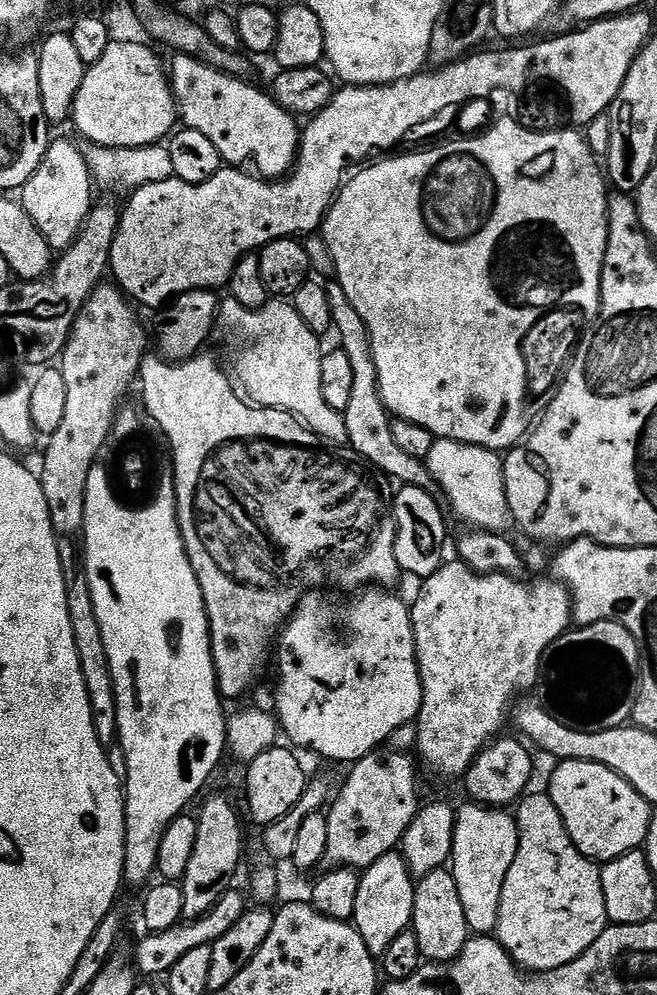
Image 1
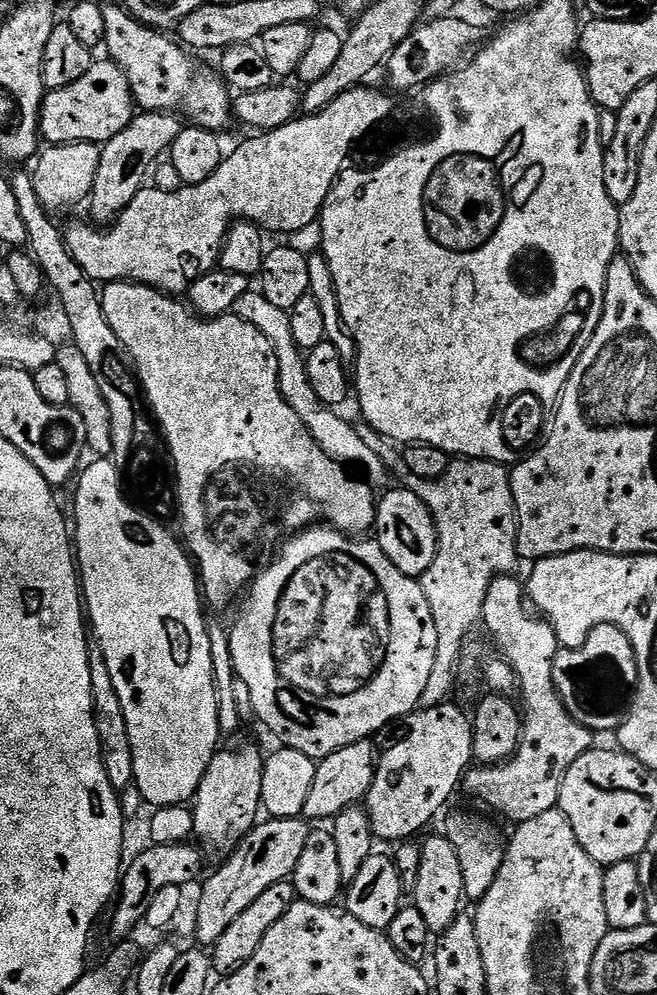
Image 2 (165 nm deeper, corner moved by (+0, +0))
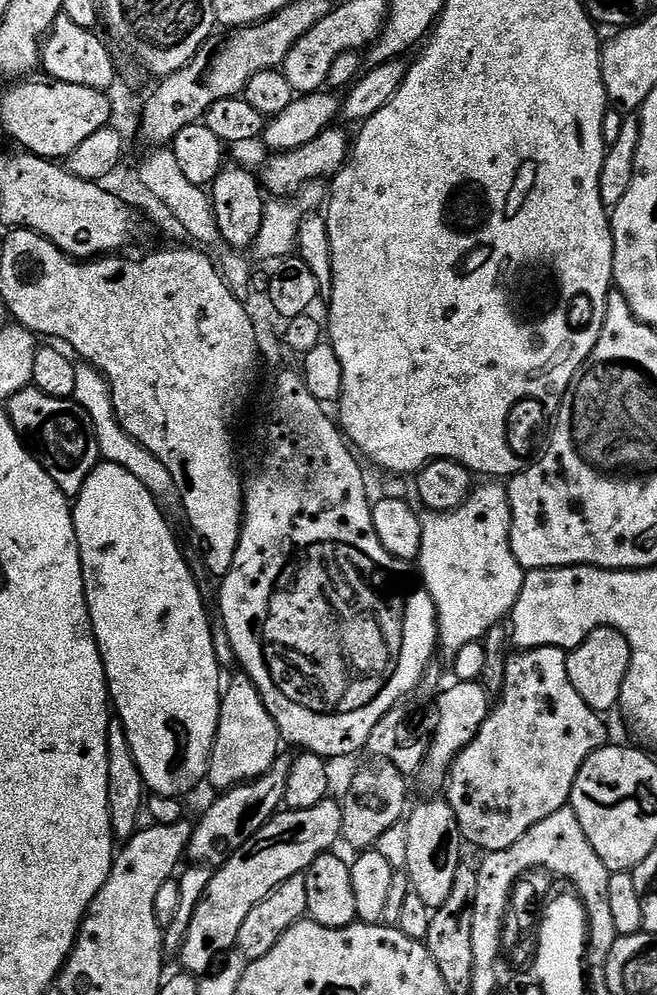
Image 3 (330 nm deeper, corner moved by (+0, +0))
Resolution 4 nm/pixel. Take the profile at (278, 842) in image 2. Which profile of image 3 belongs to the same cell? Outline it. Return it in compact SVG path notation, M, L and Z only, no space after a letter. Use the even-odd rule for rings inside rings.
M329 798L318 802L318 806L310 806L310 810L281 810L266 822L266 826L262 826L262 830L249 836L248 841L225 864L221 864L213 871L210 886L206 886L206 894L202 894L202 898L196 903L194 918L190 918L190 930L178 953L179 967L189 974L204 974L221 957L233 951L238 938L238 929L242 927L242 921L245 920L246 914L250 914L252 907L258 902L262 902L262 898L266 898L266 894L270 894L275 888L282 886L282 882L286 882L286 878L294 878L307 872L309 866L320 856L331 853L335 849L332 847L336 843L338 845L341 843L340 831L342 830L343 813L341 801Z

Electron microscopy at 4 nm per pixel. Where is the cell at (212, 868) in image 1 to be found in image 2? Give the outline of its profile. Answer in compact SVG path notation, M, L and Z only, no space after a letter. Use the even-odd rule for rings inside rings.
M244 744L241 748L230 749L229 752L217 751L210 766L206 766L206 774L202 774L202 782L198 786L191 809L195 839L209 853L212 851L219 858L227 857L261 819L260 799L265 759L265 753L260 753L254 745Z

